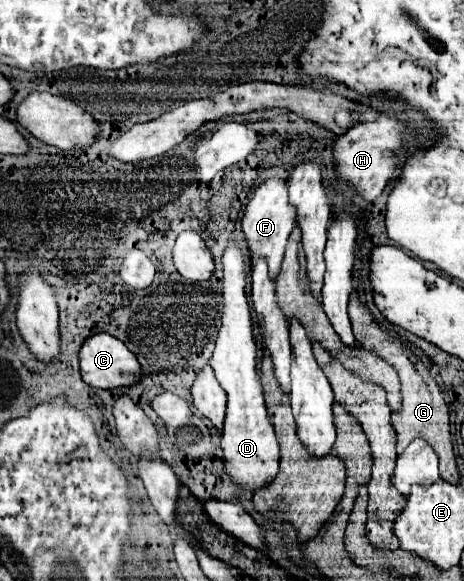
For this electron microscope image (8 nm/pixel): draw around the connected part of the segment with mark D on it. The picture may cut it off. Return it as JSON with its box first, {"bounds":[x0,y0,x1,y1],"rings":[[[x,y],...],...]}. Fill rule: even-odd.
{"bounds":[211,241,279,493],"rings":[[[229,241],[223,253],[223,271],[225,271],[225,313],[223,325],[217,335],[217,345],[211,357],[213,373],[227,393],[227,415],[225,427],[221,435],[221,461],[225,463],[225,473],[229,479],[255,493],[263,485],[271,483],[277,477],[279,469],[279,445],[269,423],[269,415],[265,409],[263,389],[257,377],[257,347],[253,339],[253,323],[251,323],[251,307],[245,295],[245,273],[243,273],[243,255],[237,249],[235,241]]]}

